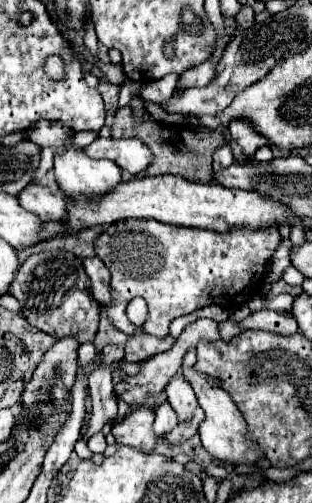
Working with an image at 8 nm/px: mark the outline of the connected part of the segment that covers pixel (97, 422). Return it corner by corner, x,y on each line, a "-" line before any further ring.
97,369
89,375
89,393
91,398
91,415
87,429
83,433
83,441
89,441
91,435
99,433
103,425
113,419
118,412
117,399
113,397
113,383
111,383
113,369

